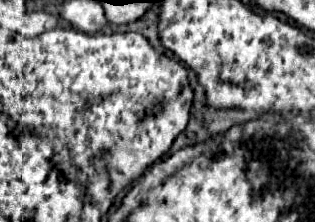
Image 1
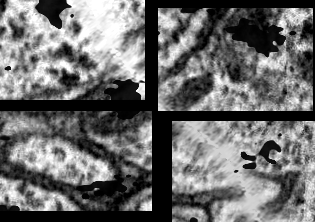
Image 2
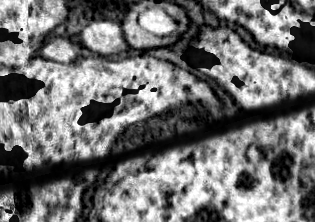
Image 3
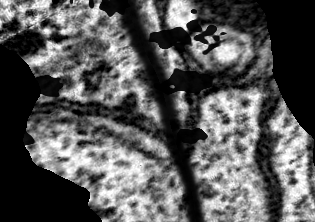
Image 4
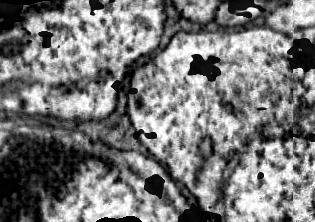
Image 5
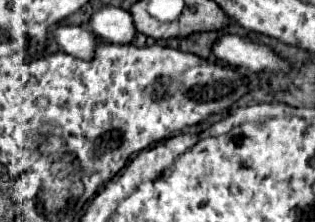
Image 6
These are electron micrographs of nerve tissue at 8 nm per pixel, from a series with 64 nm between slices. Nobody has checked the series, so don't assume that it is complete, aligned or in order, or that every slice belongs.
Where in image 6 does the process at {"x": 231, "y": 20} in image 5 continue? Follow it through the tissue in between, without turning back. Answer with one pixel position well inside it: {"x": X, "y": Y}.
{"x": 114, "y": 25}

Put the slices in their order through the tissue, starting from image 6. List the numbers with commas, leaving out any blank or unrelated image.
6, 2, 3, 4, 1, 5

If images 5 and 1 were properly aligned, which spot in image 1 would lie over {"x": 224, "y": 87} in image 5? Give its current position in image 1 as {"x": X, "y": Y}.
{"x": 90, "y": 87}

